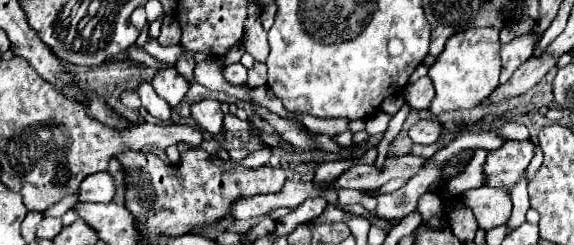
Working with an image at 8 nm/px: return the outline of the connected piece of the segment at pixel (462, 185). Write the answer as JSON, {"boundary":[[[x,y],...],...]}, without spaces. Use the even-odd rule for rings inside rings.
{"boundary":[[[485,148],[473,150],[473,158],[467,162],[465,172],[461,172],[459,176],[455,176],[455,178],[449,180],[449,184],[447,184],[449,196],[451,194],[459,196],[459,194],[463,194],[463,192],[467,192],[471,188],[481,188],[487,182],[487,174],[483,170],[487,154],[489,154],[489,150],[485,150]]]}

